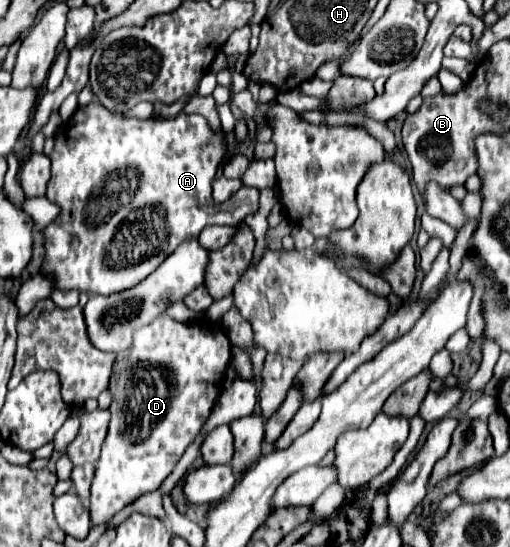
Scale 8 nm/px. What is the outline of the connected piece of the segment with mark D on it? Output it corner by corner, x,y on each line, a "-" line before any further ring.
163,313
163,317
157,317
151,325
135,333
131,349
119,353
109,383
113,393
109,433
91,485
89,513
95,527
111,521
117,511
133,503
139,495
159,489
165,477
173,471
185,449
199,435
199,429
207,421
209,411
221,393
225,369
231,361
231,349
231,341
217,323
179,323

